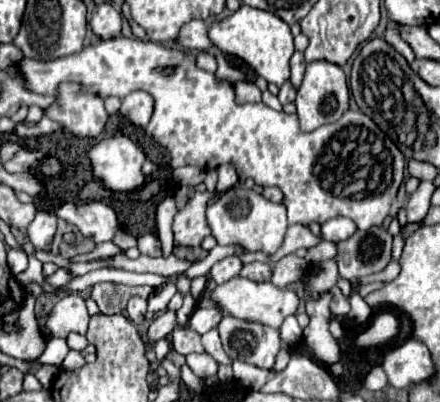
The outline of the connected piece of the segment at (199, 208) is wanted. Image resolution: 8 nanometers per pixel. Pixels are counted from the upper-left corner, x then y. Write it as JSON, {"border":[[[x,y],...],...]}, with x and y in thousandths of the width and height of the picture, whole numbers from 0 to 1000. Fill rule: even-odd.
{"border":[[[445,478],[418,522],[395,537],[395,597],[409,612],[455,612],[455,602],[480,582],[468,557],[468,512],[486,493],[480,478]]]}

